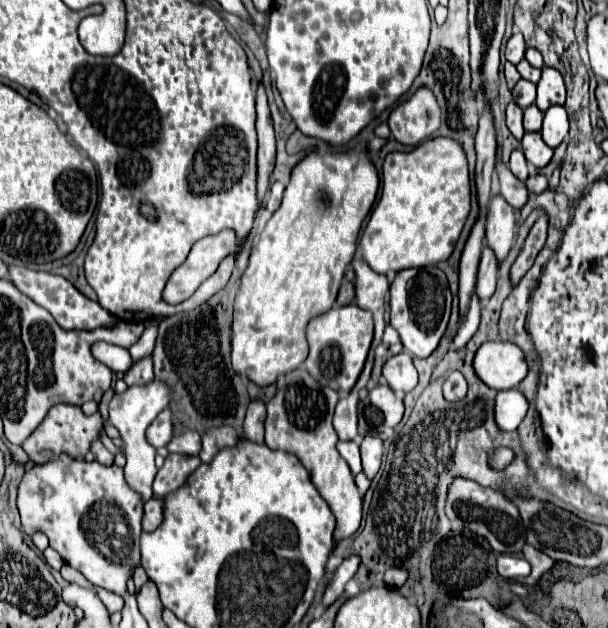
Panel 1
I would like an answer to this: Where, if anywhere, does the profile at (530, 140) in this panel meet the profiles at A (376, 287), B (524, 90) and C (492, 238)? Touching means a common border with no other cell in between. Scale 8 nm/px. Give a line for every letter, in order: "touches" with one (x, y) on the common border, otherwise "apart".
A: apart
B: apart
C: apart

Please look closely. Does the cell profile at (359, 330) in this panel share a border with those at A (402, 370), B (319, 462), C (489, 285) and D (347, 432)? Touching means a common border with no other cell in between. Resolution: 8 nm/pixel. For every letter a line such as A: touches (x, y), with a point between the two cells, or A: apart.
A: apart
B: touches (319, 382)
C: apart
D: touches (351, 388)

